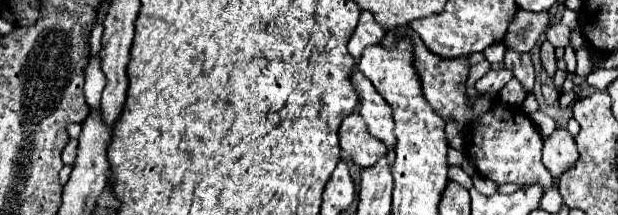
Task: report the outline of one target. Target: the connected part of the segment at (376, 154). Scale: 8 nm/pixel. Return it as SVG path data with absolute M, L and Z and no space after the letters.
M358 113L344 117L338 129L338 137L340 137L342 151L348 153L352 161L360 167L374 165L388 151L376 137L368 133L368 127Z

